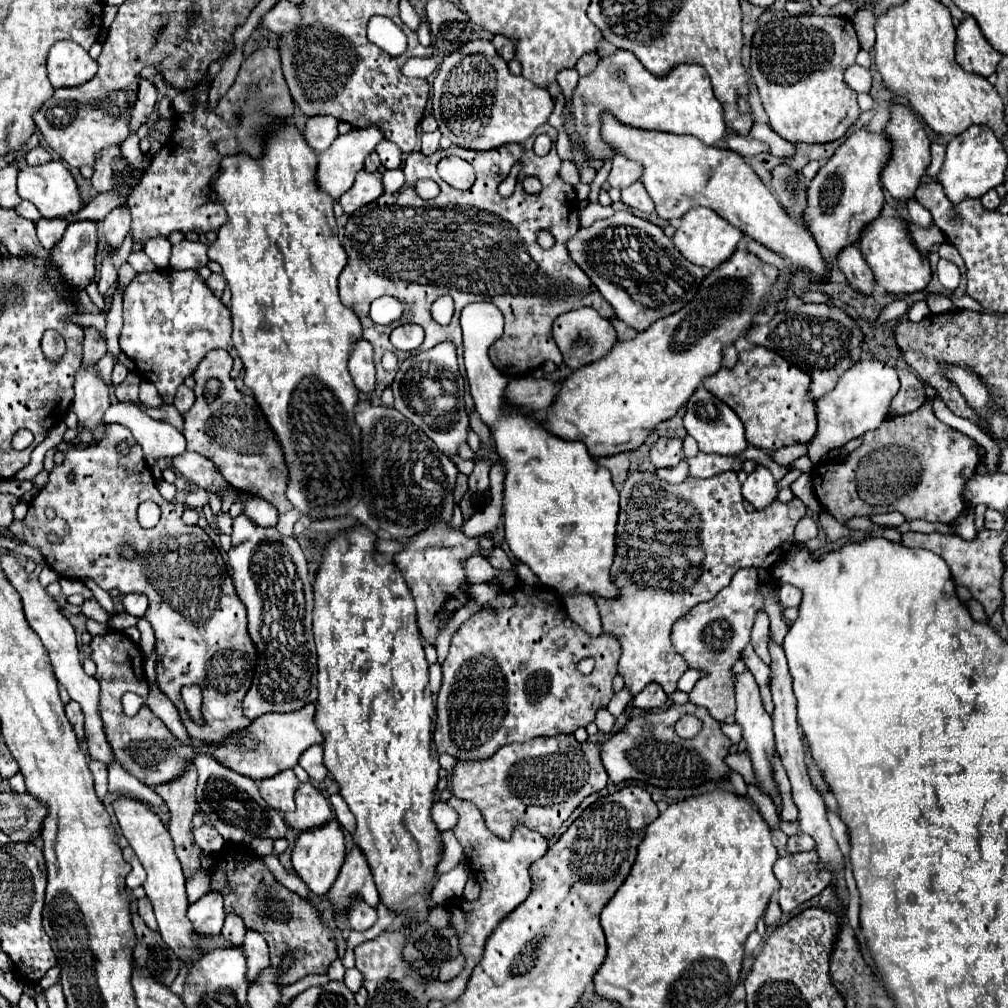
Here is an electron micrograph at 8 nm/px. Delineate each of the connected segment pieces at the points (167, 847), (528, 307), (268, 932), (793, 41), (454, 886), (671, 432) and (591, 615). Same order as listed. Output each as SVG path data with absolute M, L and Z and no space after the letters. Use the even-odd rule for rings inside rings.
M117 796L113 800L113 812L119 820L121 832L127 838L129 846L135 850L139 856L143 868L147 870L147 878L143 882L145 894L153 904L159 932L163 936L163 942L177 954L179 960L183 962L195 962L201 956L201 950L193 944L193 930L191 922L187 920L187 894L185 894L185 878L181 872L179 858L175 854L175 846L171 840L171 834L167 826L161 822L161 818L141 800L129 798L129 796Z
M527 138L527 142L511 142L511 144L503 144L503 146L499 146L499 148L485 150L485 152L465 150L465 148L455 146L455 144L451 144L447 150L437 150L437 152L435 152L435 154L431 154L431 156L425 156L425 154L421 154L421 152L411 152L411 154L407 156L407 162L405 162L405 168L403 168L403 172L405 172L405 184L403 184L403 188L401 188L401 190L397 190L395 194L383 194L383 196L379 196L375 202L371 202L371 204L367 204L367 206L359 208L355 214L351 214L351 216L349 216L349 222L347 222L347 226L345 226L345 240L343 240L343 248L345 248L345 250L347 250L347 254L349 254L349 262L347 262L347 266L343 268L343 272L341 272L341 276L339 276L339 296L341 296L343 306L351 308L351 310L359 316L359 320L361 320L361 324L363 324L363 338L365 338L365 340L373 346L373 350L375 350L375 366L377 366L377 388L375 388L375 394L371 394L371 396L363 396L363 394L361 394L361 396L359 396L361 400L365 400L365 402L375 402L375 400L381 396L381 392L383 392L383 390L385 390L385 388L393 382L395 372L385 372L385 370L383 370L383 366L381 366L381 356L383 356L383 352L391 350L391 352L395 352L395 354L399 356L399 360L405 360L405 358L409 358L409 356L411 356L411 352L399 352L399 350L393 350L393 344L389 342L389 332L391 332L395 326L399 326L399 322L401 322L401 324L405 324L405 322L413 322L413 324L419 324L419 326L425 330L425 342L421 344L421 350L429 350L429 348L433 348L433 346L437 346L437 344L441 344L441 342L451 342L451 344L457 348L457 360L459 360L460 374L465 380L465 408L467 413L470 414L473 410L475 410L475 407L470 394L465 368L463 368L463 346L461 346L461 324L459 324L461 310L463 310L467 304L471 304L471 302L491 302L491 304L495 304L495 306L503 312L503 316L505 316L505 332L503 332L503 336L501 336L501 338L499 338L499 340L491 346L489 356L491 356L491 362L495 364L495 368L497 368L501 374L505 374L505 376L523 376L523 374L527 374L527 372L531 372L531 370L539 368L539 366L541 366L543 362L547 362L547 360L551 360L551 362L555 362L555 364L561 364L561 362L563 362L561 352L559 352L559 348L555 346L553 336L551 336L553 320L555 320L559 314L569 312L569 310L575 310L575 308L581 308L581 306L591 306L591 308L599 310L599 314L601 314L603 318L607 318L607 320L613 320L613 318L615 318L615 312L613 312L611 304L609 304L609 302L607 302L607 300L599 294L599 290L597 290L597 288L595 288L595 284L587 278L587 274L583 274L583 270L579 270L579 268L571 262L571 256L567 254L567 248L563 246L563 242L567 242L567 238L569 238L571 234L575 234L575 230L579 230L579 202L577 202L575 188L573 188L571 184L563 182L563 180L561 180L561 176L559 176L559 170L561 170L561 158L557 156L555 146L551 148L551 152L549 152L547 156L537 156L537 154L533 152L533 142L535 142L535 138ZM445 154L461 156L461 158L465 158L465 160L467 160L467 162L475 168L475 172L477 172L477 180L475 180L475 184L473 184L473 188L471 188L471 190L465 190L465 192L463 192L463 190L455 190L455 188L451 188L449 184L445 184L445 182L439 178L439 174L437 174L437 164L439 164L439 160L441 160ZM517 162L521 164L521 174L519 174L519 178L517 178L515 192L513 192L509 198L501 198L501 196L499 196L499 192L497 192L497 186L499 186L499 184L501 184L501 182L509 176L511 166L513 166L513 164L517 164ZM491 166L499 166L499 172L497 172L497 174L493 174L493 172L491 172ZM527 174L531 174L531 176L539 176L539 178L541 178L541 184L543 184L541 194L531 196L531 194L527 194L527 192L523 190L521 182L523 182L523 178L525 178ZM419 178L431 178L431 180L435 180L435 182L439 184L439 188L441 188L441 194L439 194L435 200L421 200L421 198L417 196L417 192L415 192L415 182L417 182ZM541 230L547 230L547 232L551 232L551 234L555 236L555 246L553 246L553 248L543 250L543 248L537 244L537 234L539 234ZM443 294L451 294L451 296L453 296L453 300L455 300L455 314L453 314L453 320L451 320L447 326L439 326L439 324L431 318L431 312L429 312L431 304L433 304L439 296L443 296ZM381 296L395 296L395 298L397 298L397 300L401 300L403 304L411 304L411 308L407 308L407 310L403 312L401 320L399 320L399 322L395 322L395 324L391 324L391 326L379 326L379 324L373 324L373 320L369 318L369 306L371 306L371 302L373 302L375 298L381 298Z
M225 844L223 850L211 854L213 866L205 870L211 878L211 892L219 892L225 900L225 914L237 914L243 918L247 930L255 930L265 938L271 952L271 968L281 968L283 956L293 956L291 966L279 976L281 986L293 984L309 974L327 974L331 962L337 960L337 946L333 932L323 926L319 912L309 900L279 884L261 858L255 856L253 860L243 862L239 860L239 854L241 846Z
M791 16L791 18L775 18L767 24L763 24L755 36L753 36L753 44L751 44L751 76L759 88L759 94L761 94L761 102L765 106L765 112L767 116L771 118L771 128L787 142L809 142L809 144L825 144L825 142L833 142L833 140L839 140L841 136L845 136L845 132L857 122L861 110L857 106L857 94L849 90L847 84L843 84L843 70L847 66L851 66L855 62L855 56L859 52L859 40L857 40L857 34L853 30L853 22L849 18L843 18L843 16Z
M461 860L453 870L449 870L447 874L441 874L433 886L433 894L431 894L431 902L433 904L447 904L451 900L461 898L463 888L467 884L471 876L471 868L467 860Z
M679 408L673 418L655 426L655 434L665 438L685 438L687 432L683 430L683 414L685 414L685 408Z
M565 596L565 608L569 618L581 626L589 636L601 634L601 622L599 622L599 610L595 606L595 600L591 596Z

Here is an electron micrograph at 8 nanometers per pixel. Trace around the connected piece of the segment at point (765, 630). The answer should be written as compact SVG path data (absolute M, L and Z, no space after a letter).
M759 612L759 614L757 614L757 620L755 620L755 626L753 626L753 632L751 632L751 644L753 644L755 652L757 652L757 656L759 656L765 664L771 662L767 642L769 642L769 618L767 618L767 614Z

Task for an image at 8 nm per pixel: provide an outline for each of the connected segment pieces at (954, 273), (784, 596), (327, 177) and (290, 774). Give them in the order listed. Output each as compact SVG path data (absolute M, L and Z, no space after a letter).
M941 258L939 264L937 264L937 276L939 276L939 282L941 282L947 290L955 292L955 288L959 286L961 272L959 272L959 268L957 268L953 262Z
M783 584L779 596L781 596L781 602L783 602L785 608L789 608L789 606L799 606L799 604L801 604L801 598L803 598L801 590L799 590L797 586L791 586L791 584Z
M369 126L365 130L351 130L345 136L337 136L337 140L331 144L331 148L327 148L325 152L321 152L319 158L317 158L319 160L319 164L317 164L317 176L315 176L317 186L323 192L327 192L331 198L337 200L343 192L347 192L353 186L355 174L363 168L365 156L369 156L381 140L383 140L383 134L375 126Z
M285 770L273 778L259 782L259 790L263 794L263 800L279 812L295 810L293 796L295 796L297 788L299 788L299 780L293 770Z

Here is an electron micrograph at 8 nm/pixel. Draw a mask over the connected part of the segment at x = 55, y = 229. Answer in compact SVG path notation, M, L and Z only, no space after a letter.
M39 218L39 220L35 222L39 242L41 242L47 250L51 250L51 248L61 240L61 236L65 234L67 224L69 224L69 222L67 222L65 218L55 218L55 220Z

